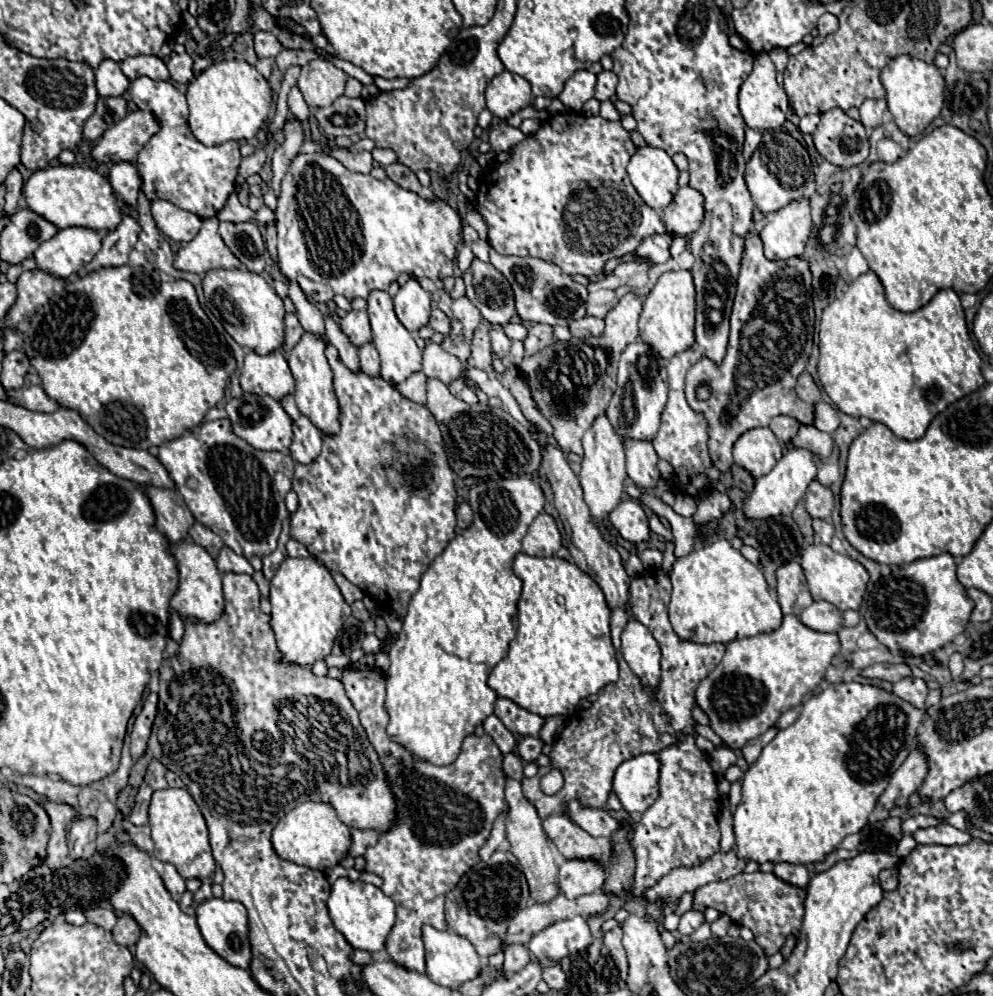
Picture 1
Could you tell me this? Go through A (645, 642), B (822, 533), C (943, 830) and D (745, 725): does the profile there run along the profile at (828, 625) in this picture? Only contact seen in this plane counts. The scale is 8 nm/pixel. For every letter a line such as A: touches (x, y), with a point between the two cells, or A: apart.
A: apart
B: apart
C: apart
D: touches (814, 629)

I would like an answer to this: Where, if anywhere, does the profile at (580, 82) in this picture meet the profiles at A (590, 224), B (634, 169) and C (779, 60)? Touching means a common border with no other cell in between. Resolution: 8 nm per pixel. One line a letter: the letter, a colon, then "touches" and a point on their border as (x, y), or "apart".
A: touches (575, 111)
B: apart
C: apart

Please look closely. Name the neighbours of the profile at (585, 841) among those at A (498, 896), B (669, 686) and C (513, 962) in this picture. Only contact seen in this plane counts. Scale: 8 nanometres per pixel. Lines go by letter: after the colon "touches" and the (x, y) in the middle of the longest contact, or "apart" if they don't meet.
A: apart
B: touches (552, 814)
C: apart

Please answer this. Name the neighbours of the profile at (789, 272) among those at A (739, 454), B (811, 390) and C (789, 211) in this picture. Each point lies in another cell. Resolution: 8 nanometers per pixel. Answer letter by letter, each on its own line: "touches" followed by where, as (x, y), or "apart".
A: touches (740, 435)
B: touches (798, 394)
C: touches (773, 259)

